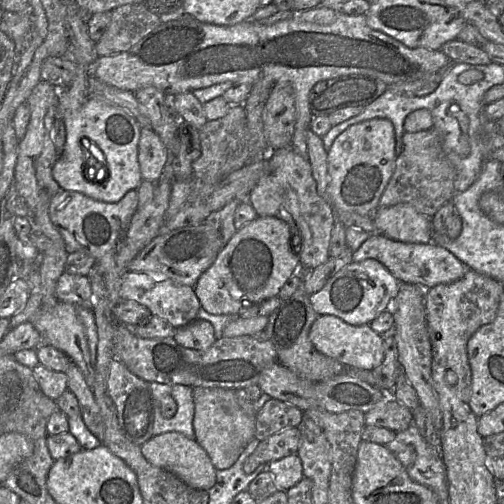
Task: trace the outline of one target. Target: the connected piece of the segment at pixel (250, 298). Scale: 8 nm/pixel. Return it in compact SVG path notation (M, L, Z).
M257 216L256 219L237 230L193 286L201 307L213 315L236 315L247 305L277 296L286 281L300 269L298 254L290 247L290 236L290 226L274 216Z

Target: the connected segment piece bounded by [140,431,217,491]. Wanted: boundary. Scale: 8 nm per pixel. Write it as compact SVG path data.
M175 431L165 432L153 436L140 447L149 463L175 474L192 488L208 491L216 483L217 469L206 451L194 439L188 439Z

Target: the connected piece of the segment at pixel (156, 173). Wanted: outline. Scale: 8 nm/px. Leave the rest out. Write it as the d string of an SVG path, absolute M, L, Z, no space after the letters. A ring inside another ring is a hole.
M142 128L138 143L138 163L141 177L157 183L167 161L167 150L159 136L149 128Z

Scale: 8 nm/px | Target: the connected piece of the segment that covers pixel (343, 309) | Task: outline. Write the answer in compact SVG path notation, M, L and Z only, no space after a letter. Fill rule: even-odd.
M369 258L351 262L338 271L321 290L310 294L310 302L319 316L330 314L351 325L369 324L381 312L390 309L400 284L381 262Z

